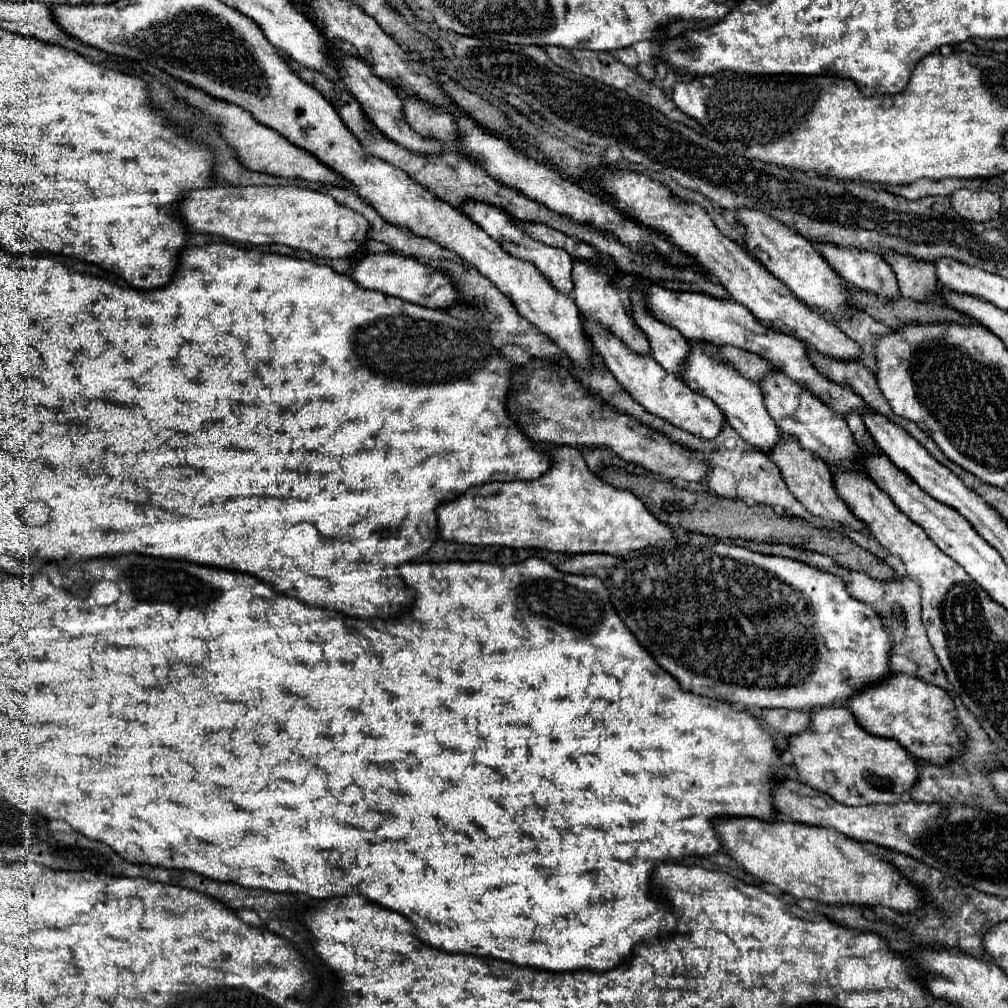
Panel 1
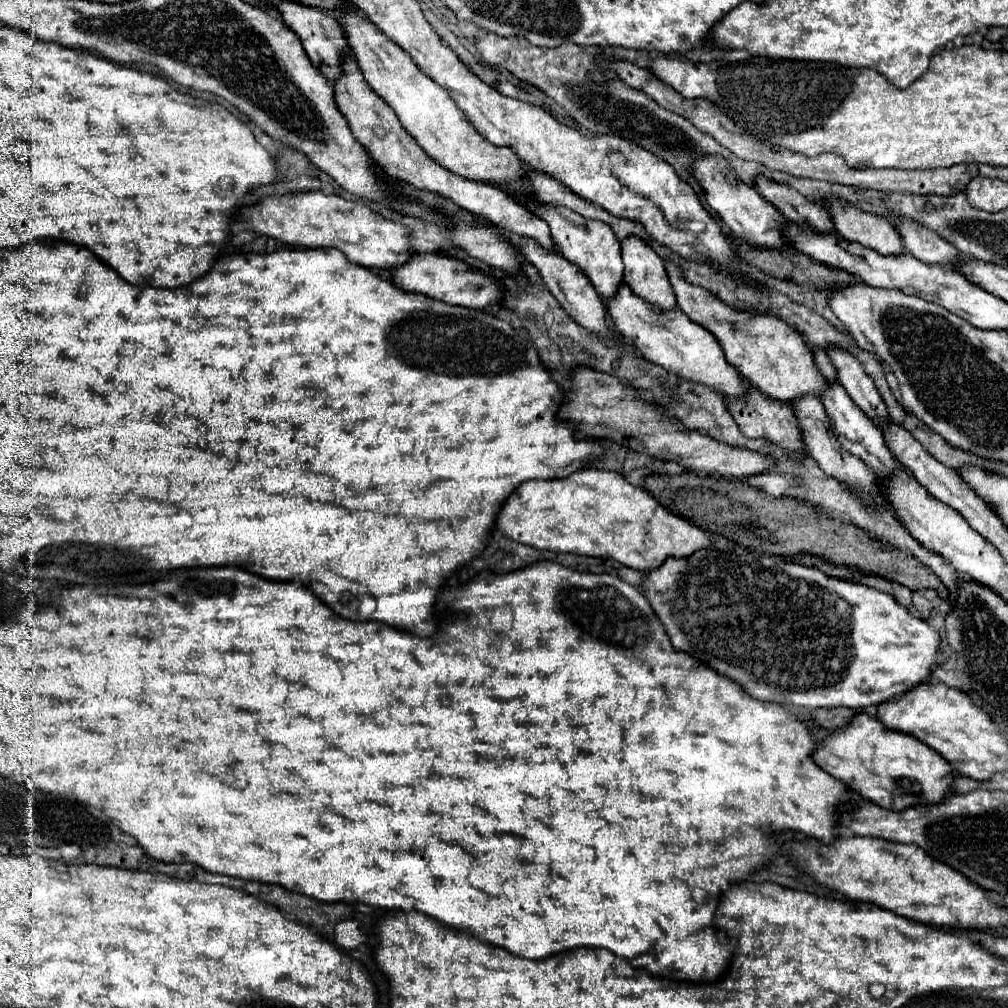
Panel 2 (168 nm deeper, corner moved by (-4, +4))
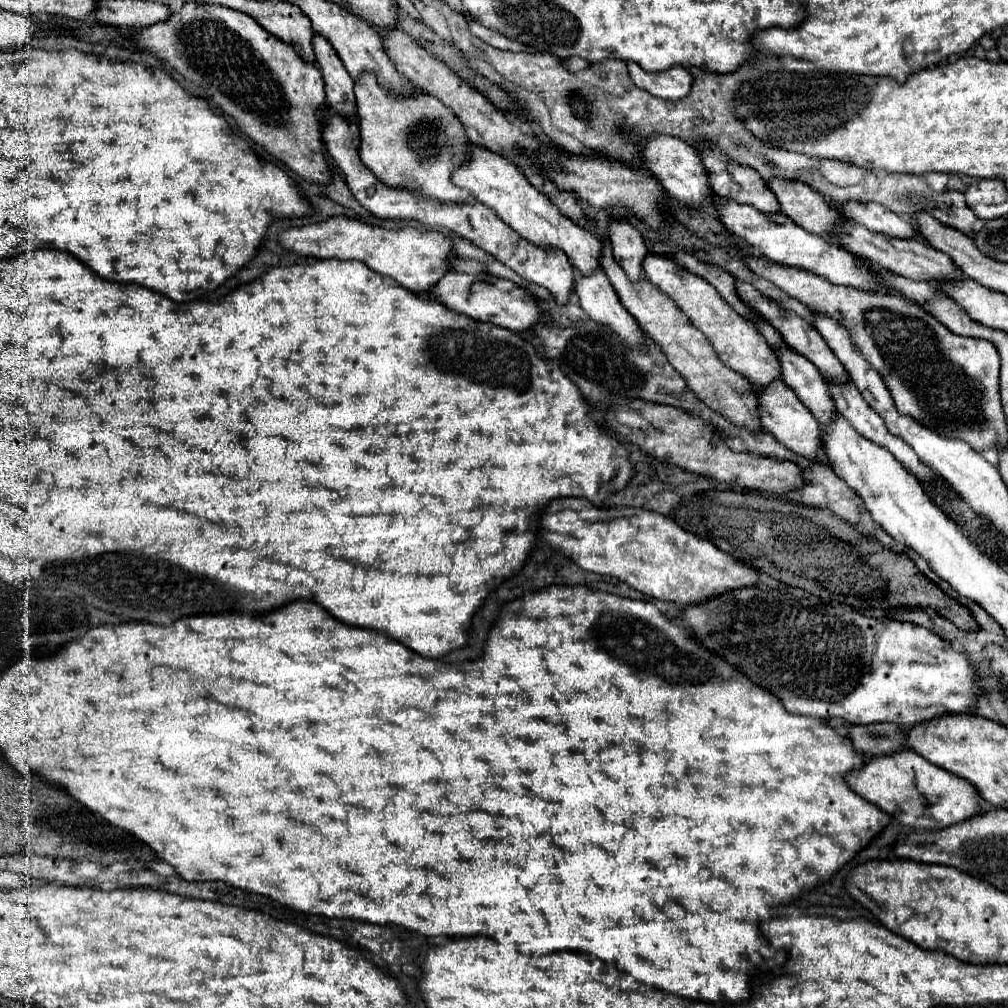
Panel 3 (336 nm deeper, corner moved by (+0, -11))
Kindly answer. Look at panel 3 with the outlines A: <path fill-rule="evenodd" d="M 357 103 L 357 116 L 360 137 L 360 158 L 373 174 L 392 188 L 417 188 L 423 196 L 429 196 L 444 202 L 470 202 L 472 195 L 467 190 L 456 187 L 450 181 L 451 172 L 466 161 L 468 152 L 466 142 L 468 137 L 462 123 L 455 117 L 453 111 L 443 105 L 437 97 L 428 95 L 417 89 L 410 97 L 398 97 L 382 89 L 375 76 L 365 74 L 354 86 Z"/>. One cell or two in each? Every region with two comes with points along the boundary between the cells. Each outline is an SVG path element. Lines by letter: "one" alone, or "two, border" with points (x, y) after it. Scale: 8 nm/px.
A: one

